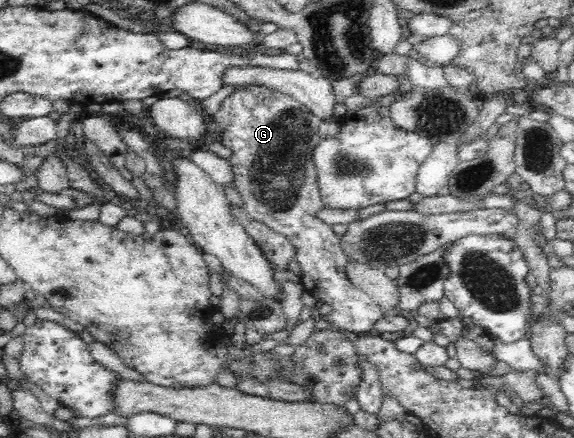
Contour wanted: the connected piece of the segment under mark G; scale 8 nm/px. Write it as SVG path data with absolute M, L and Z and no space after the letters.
M264 85L236 89L213 115L222 129L217 139L232 149L230 168L244 210L254 220L266 224L295 247L293 260L301 266L300 284L317 300L332 305L325 322L353 334L373 333L375 323L386 312L346 276L346 257L341 236L319 218L324 203L319 193L319 171L314 152L319 147L320 118L288 94Z

